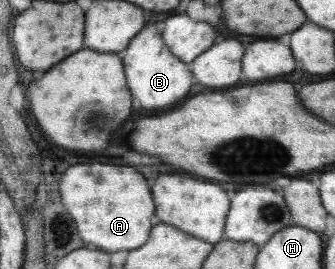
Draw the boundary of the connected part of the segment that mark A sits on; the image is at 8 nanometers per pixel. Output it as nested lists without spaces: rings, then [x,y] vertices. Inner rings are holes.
[[[103,163],[71,165],[65,169],[61,177],[59,193],[61,203],[75,221],[77,235],[81,237],[81,241],[99,247],[107,253],[119,249],[131,251],[145,243],[155,211],[149,185],[145,183],[145,177],[137,173],[133,167]]]

